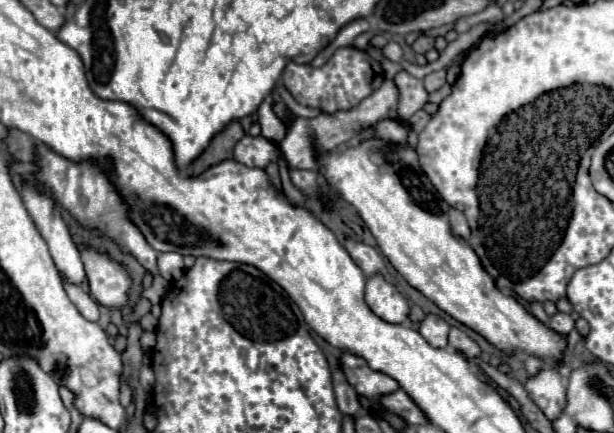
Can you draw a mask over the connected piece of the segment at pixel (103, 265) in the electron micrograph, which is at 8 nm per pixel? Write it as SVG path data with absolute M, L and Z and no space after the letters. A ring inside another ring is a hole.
M81 249L81 259L85 263L87 279L91 285L91 295L107 307L123 307L129 297L131 279L125 269L111 261L105 253L95 249Z

